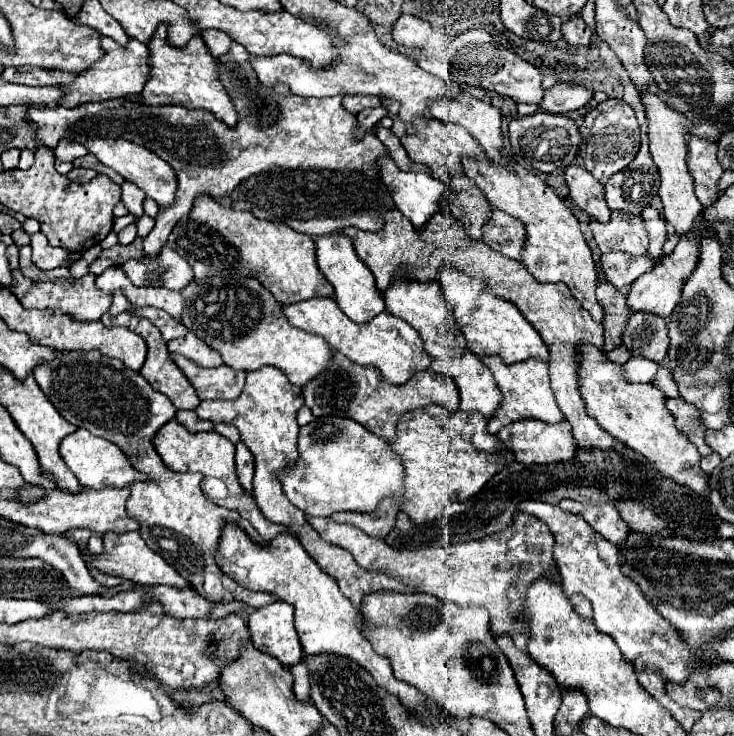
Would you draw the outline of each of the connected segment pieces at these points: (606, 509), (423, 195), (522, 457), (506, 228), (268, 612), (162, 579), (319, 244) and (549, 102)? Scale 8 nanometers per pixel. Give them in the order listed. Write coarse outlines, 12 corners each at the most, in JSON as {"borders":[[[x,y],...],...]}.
{"borders":[[[560,501],[596,533],[622,545],[630,531],[614,505]],[[376,161],[396,209],[416,225],[440,211],[448,189],[428,173]],[[520,419],[498,431],[518,463],[574,457],[568,421]],[[492,207],[482,243],[522,261],[526,229]],[[274,601],[248,619],[250,639],[282,665],[302,661],[294,607]],[[138,531],[106,533],[94,569],[140,587],[188,587]],[[346,235],[316,241],[334,301],[354,323],[386,311]],[[558,83],[545,90],[540,109],[570,113],[594,97],[582,85]]]}

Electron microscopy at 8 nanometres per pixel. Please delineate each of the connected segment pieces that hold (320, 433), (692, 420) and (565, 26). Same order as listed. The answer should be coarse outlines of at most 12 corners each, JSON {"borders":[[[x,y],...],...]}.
{"borders":[[[344,417],[300,427],[276,473],[308,515],[402,495],[390,445]],[[666,399],[676,429],[702,457],[712,449],[704,441],[700,409],[682,399]],[[580,15],[562,23],[570,45],[588,45],[592,29]]]}

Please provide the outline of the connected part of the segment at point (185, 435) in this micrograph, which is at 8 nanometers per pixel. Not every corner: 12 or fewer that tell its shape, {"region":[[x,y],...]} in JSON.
{"region":[[176,419],[152,437],[172,471],[200,471],[202,493],[240,513],[264,541],[286,527],[264,519],[236,477],[234,445]]}

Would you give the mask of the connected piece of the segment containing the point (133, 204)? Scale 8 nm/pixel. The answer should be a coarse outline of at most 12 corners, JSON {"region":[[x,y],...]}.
{"region":[[124,181],[122,203],[140,217],[146,195],[136,185]]}

